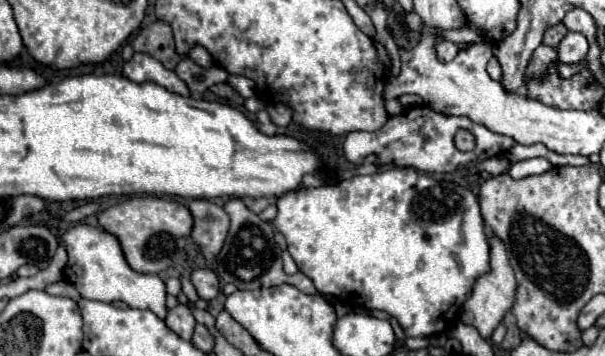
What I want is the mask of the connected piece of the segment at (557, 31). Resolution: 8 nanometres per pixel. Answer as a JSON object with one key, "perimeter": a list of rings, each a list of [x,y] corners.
{"perimeter":[[[557,23],[557,25],[547,27],[547,29],[545,29],[545,33],[543,33],[543,45],[557,49],[559,41],[561,41],[567,33],[569,33],[569,29],[567,29],[563,23]]]}

